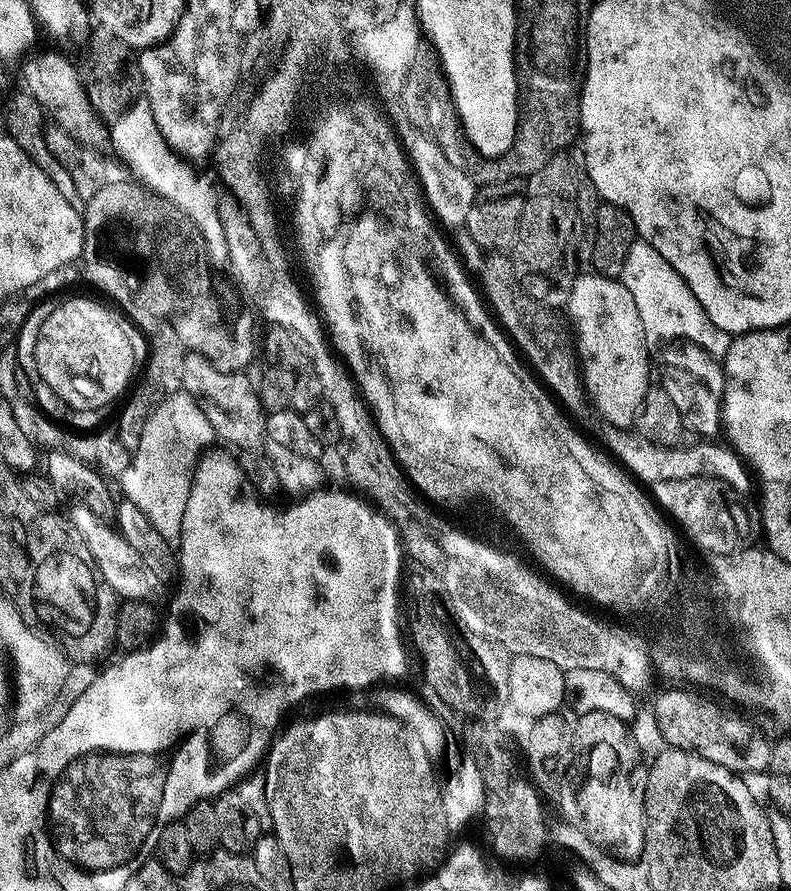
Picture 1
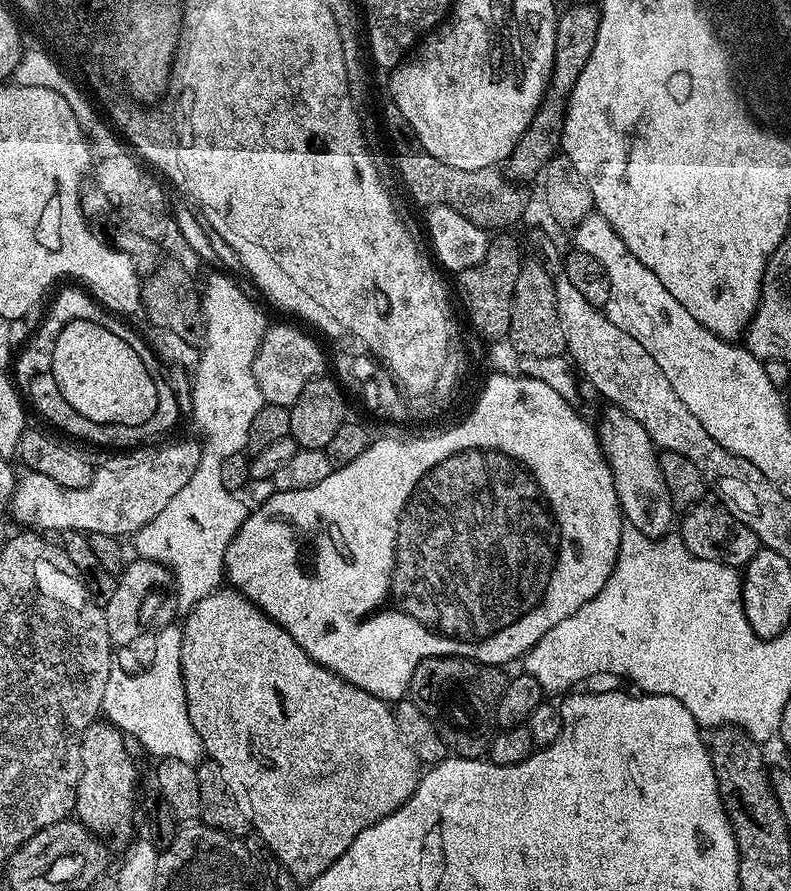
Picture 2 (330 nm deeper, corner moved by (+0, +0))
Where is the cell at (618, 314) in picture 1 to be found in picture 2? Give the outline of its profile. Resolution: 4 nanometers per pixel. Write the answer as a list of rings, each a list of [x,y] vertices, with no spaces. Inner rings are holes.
[[[615,406],[605,409],[604,417],[601,418],[600,424],[598,423],[598,435],[600,448],[612,471],[620,511],[625,521],[642,534],[663,538],[673,531],[674,509],[670,490],[666,490],[666,482],[662,478],[658,449],[652,443],[650,434],[646,434],[646,426],[642,426],[638,418]]]

